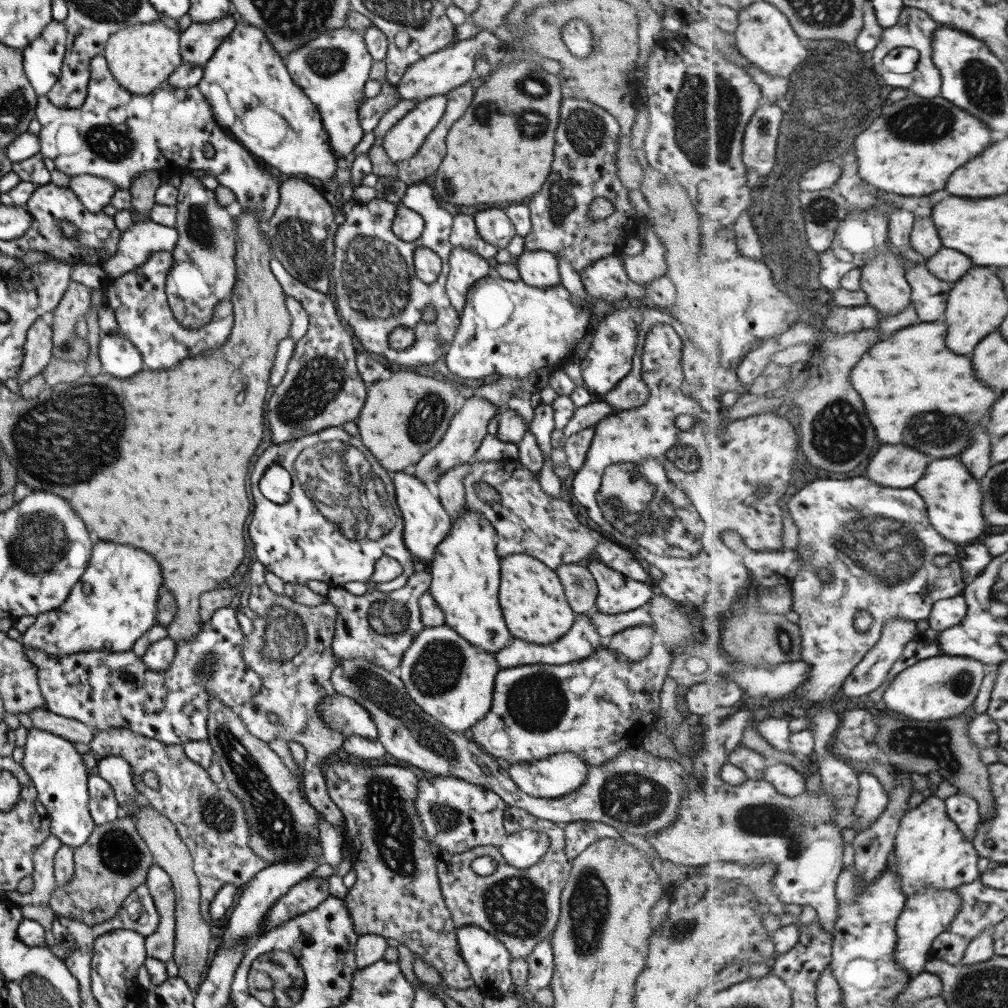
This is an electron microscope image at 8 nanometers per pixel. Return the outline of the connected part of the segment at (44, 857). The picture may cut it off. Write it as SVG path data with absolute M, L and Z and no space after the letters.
M49 835L32 855L31 876L33 887L27 894L5 893L5 900L21 905L47 905L49 895L55 888L52 859L54 853L62 846L55 835Z

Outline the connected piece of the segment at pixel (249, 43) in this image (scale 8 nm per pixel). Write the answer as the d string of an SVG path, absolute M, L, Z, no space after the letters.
M240 20L233 26L233 31L228 34L211 58L205 62L202 76L196 84L207 102L213 106L213 118L217 120L217 102L219 102L219 90L225 96L225 102L235 112L233 106L241 106L241 112L249 104L255 104L255 108L263 106L275 112L283 120L283 138L275 140L275 132L263 136L263 140L255 140L253 136L243 136L243 132L230 133L235 140L248 150L260 163L278 173L281 177L294 174L306 180L327 182L334 175L335 161L327 133L321 125L319 113L315 105L305 96L305 93L295 85L285 68L284 61L273 50L273 46L266 42L264 35L255 28Z

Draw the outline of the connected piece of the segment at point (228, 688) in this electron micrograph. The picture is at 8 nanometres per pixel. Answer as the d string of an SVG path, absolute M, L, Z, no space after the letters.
M231 606L217 608L209 620L201 623L201 628L191 640L175 642L175 656L171 666L165 670L149 670L132 650L109 652L109 650L89 650L65 656L47 656L41 650L24 648L27 661L37 669L37 685L45 699L45 710L70 720L81 722L92 730L127 728L136 734L159 740L162 744L183 745L190 741L205 740L207 707L211 696L219 697L225 707L236 709L251 698L261 687L260 677L241 658L243 632L237 624Z

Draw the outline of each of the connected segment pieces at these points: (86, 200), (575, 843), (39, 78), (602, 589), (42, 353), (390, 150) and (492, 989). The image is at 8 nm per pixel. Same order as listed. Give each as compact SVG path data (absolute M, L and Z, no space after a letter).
M75 175L70 177L66 186L77 196L77 200L87 209L87 212L96 213L109 205L111 195L117 191L109 180L91 175Z
M577 820L562 826L564 854L569 860L575 859L589 844L601 838L622 840L618 831L603 822Z
M51 19L40 36L20 51L25 77L36 95L47 94L59 77L66 37L63 21Z
M587 558L583 564L593 575L597 589L593 608L601 614L621 614L635 608L644 608L653 595L653 583L627 578L595 558Z
M47 312L39 316L27 329L22 366L18 370L17 385L28 382L33 376L41 375L43 367L49 362L52 347L52 314Z
M437 94L415 103L411 110L387 130L382 140L375 141L393 163L411 158L423 139L433 130L445 111L447 98Z
M475 925L456 928L459 954L469 969L474 986L484 995L503 995L512 983L509 972L510 954L499 940Z

